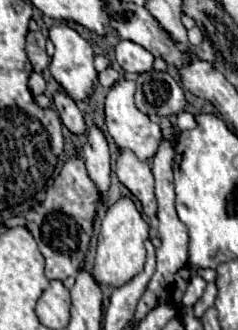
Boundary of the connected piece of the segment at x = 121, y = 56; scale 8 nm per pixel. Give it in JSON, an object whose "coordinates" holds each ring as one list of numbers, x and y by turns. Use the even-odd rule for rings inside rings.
{"coordinates":[[120,41,116,45,116,61,128,73,146,73,152,71,154,57,150,51,132,41]]}

